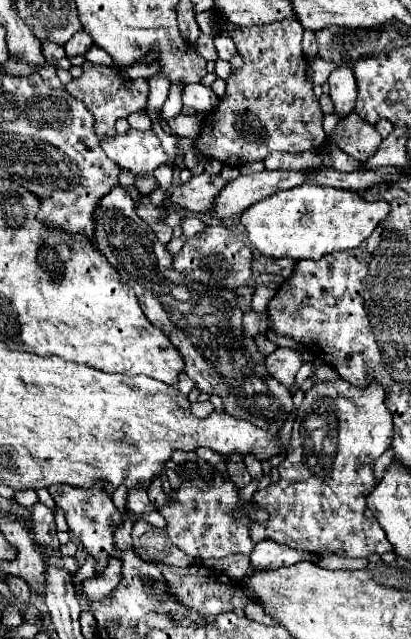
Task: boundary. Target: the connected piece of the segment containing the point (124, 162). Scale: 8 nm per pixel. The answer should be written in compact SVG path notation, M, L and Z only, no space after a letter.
M129 129L127 133L115 133L115 135L111 135L111 137L105 137L105 139L101 139L101 149L107 153L107 157L109 159L113 159L119 167L123 167L123 169L129 169L131 173L143 173L143 179L137 179L137 191L139 191L139 195L141 195L141 203L137 205L137 213L141 215L141 219L143 221L147 221L149 225L151 225L151 229L155 231L155 235L157 235L157 239L163 243L163 245L167 245L173 237L171 237L171 227L165 227L165 225L159 225L159 221L165 217L165 215L161 215L151 203L149 203L149 193L157 187L157 179L153 177L153 171L159 167L159 165L163 165L165 161L167 161L167 155L163 153L163 147L161 147L161 143L159 143L159 139L157 139L157 135L149 129L149 131L137 131L137 129Z

